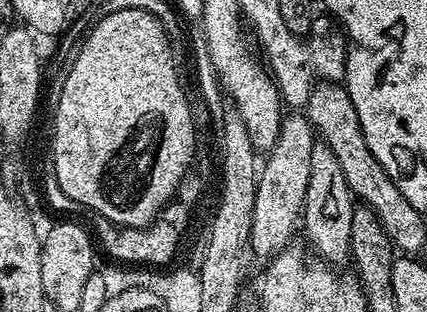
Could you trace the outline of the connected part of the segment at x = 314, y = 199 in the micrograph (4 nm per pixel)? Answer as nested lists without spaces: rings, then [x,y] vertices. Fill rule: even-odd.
[[[322,140],[316,141],[310,157],[308,191],[305,192],[305,204],[301,215],[301,230],[307,233],[311,246],[324,263],[336,264],[347,260],[351,253],[351,232],[353,212],[357,199],[352,194],[345,180],[345,172],[341,172],[341,163],[337,156]]]

